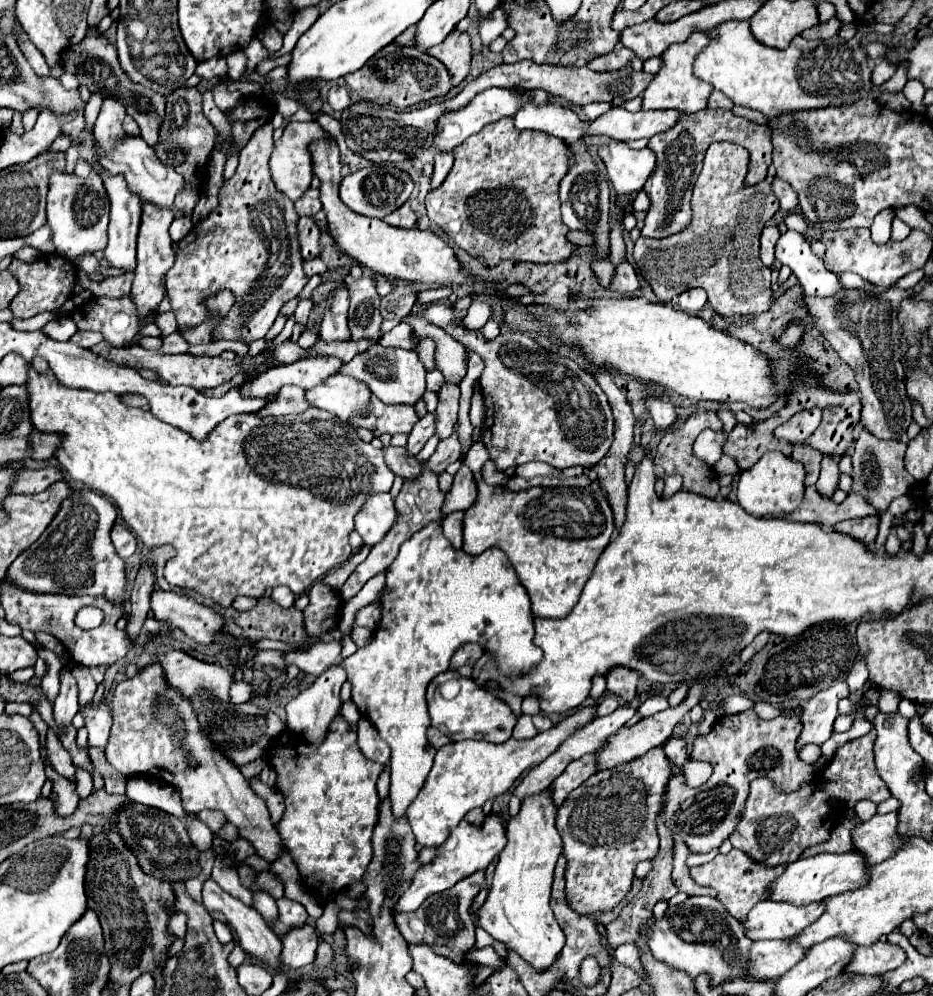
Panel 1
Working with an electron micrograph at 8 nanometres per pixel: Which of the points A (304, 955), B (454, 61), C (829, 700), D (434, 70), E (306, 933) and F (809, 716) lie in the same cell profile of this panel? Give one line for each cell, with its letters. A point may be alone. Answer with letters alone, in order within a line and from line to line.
A E
B
C F
D

